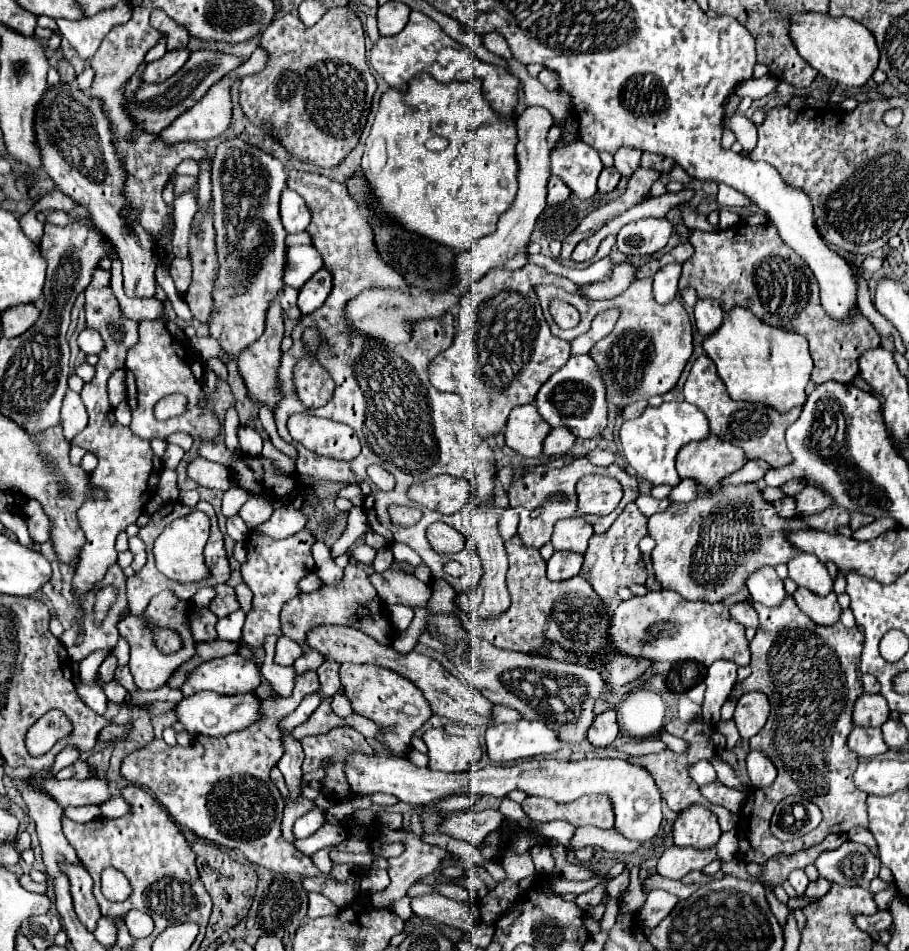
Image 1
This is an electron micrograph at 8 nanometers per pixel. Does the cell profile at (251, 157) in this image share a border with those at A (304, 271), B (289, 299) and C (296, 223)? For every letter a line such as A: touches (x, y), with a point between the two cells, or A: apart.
A: touches (284, 267)
B: touches (279, 292)
C: touches (279, 212)

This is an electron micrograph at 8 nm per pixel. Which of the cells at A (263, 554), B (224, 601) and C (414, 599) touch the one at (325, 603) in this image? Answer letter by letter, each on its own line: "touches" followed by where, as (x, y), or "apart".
A: touches (281, 610)
B: apart
C: touches (375, 589)

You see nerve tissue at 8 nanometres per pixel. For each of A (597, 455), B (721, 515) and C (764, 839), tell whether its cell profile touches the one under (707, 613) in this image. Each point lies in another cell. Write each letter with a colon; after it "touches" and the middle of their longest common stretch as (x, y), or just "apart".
A: apart
B: touches (691, 600)
C: touches (750, 652)

